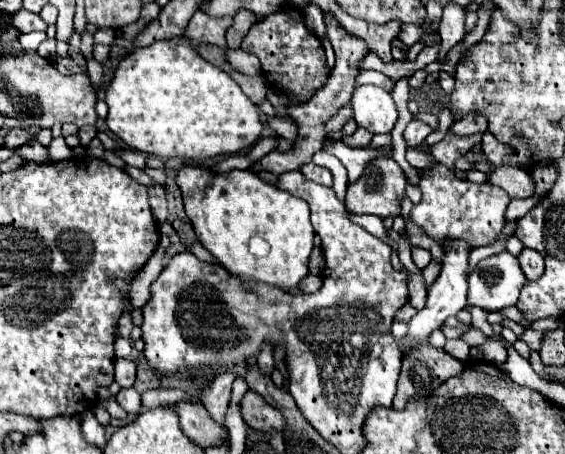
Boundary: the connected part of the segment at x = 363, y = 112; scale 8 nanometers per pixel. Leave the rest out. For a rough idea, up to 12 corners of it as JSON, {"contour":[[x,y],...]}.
{"contour":[[357,87],[351,109],[357,125],[391,131],[399,111],[391,93]]}

